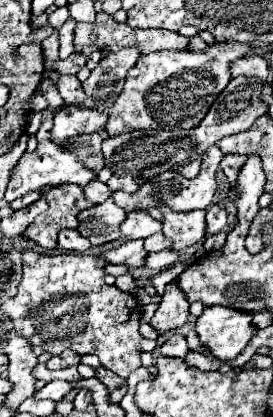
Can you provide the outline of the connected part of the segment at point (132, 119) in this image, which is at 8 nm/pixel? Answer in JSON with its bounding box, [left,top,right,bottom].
[104,43,250,137]

